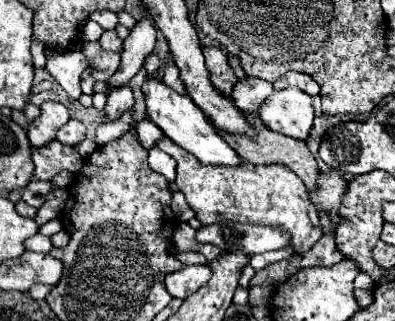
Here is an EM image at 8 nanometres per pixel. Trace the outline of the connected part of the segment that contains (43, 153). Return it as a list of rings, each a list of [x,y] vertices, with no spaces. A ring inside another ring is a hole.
[[[59,140],[47,144],[45,148],[33,148],[31,158],[35,162],[37,180],[53,180],[63,170],[77,174],[83,166],[83,158],[79,156],[77,148],[61,144]]]

